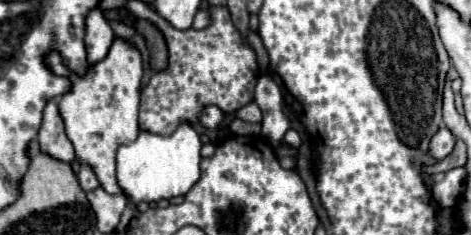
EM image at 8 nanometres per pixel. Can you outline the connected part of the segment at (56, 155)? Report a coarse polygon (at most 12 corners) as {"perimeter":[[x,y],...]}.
{"perimeter":[[55,99],[43,111],[37,139],[41,151],[75,163]]}

